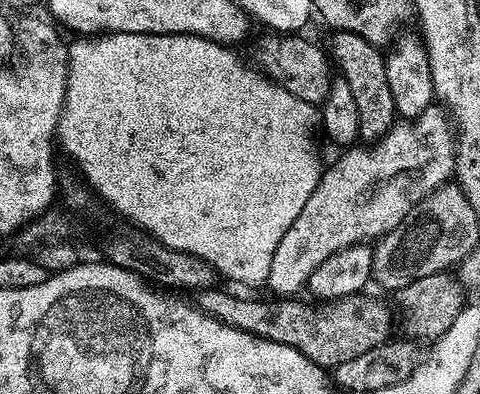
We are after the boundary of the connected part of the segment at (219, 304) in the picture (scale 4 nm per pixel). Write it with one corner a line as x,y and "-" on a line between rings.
215,287
201,290
196,303
206,313
213,314
217,321
244,329
257,337
296,347
296,351
312,359
312,363
327,371
334,371
348,359
356,359
391,340
394,317
389,307
380,298
369,297
367,293
361,291
325,303
312,303
314,305
294,301
298,299
282,299
273,309
266,301
245,301
242,297
225,293
221,287

